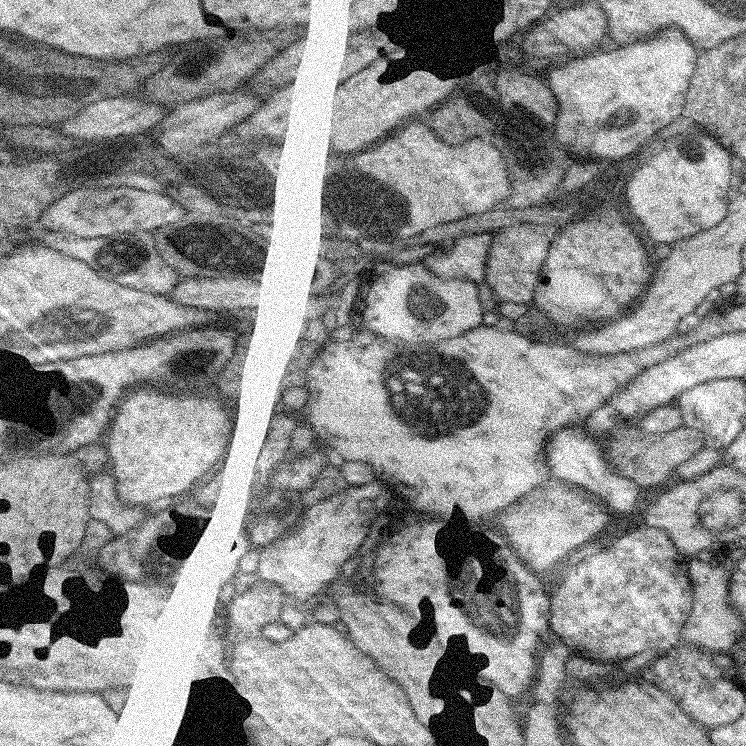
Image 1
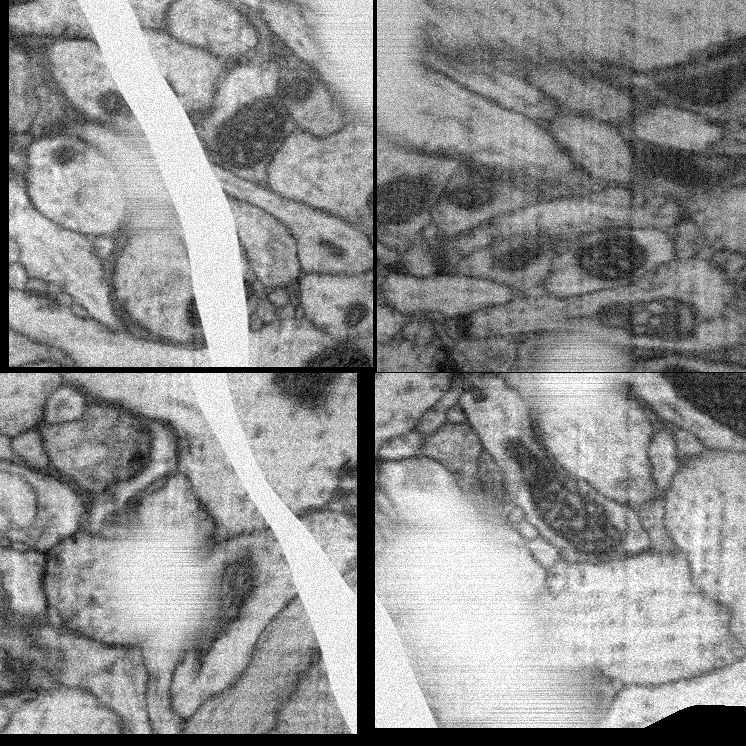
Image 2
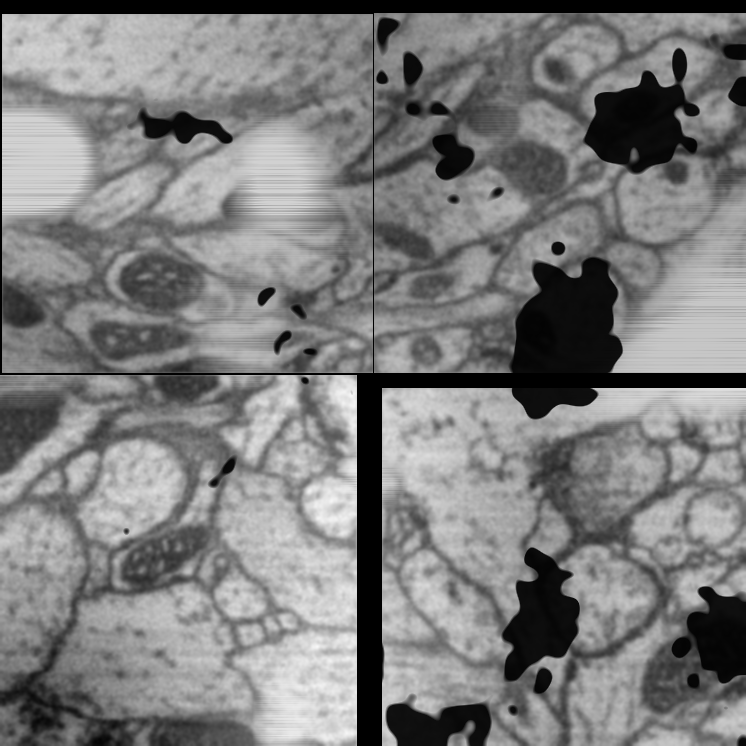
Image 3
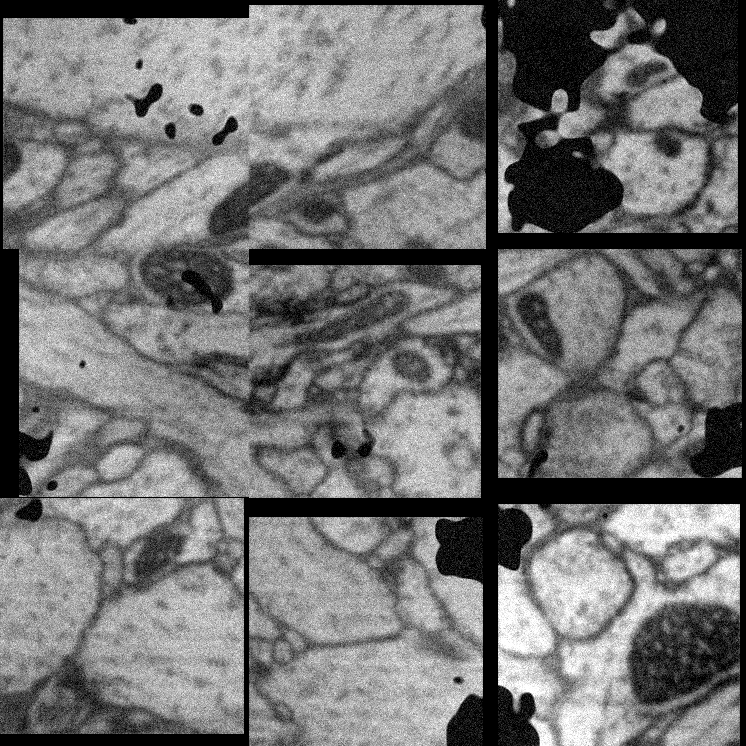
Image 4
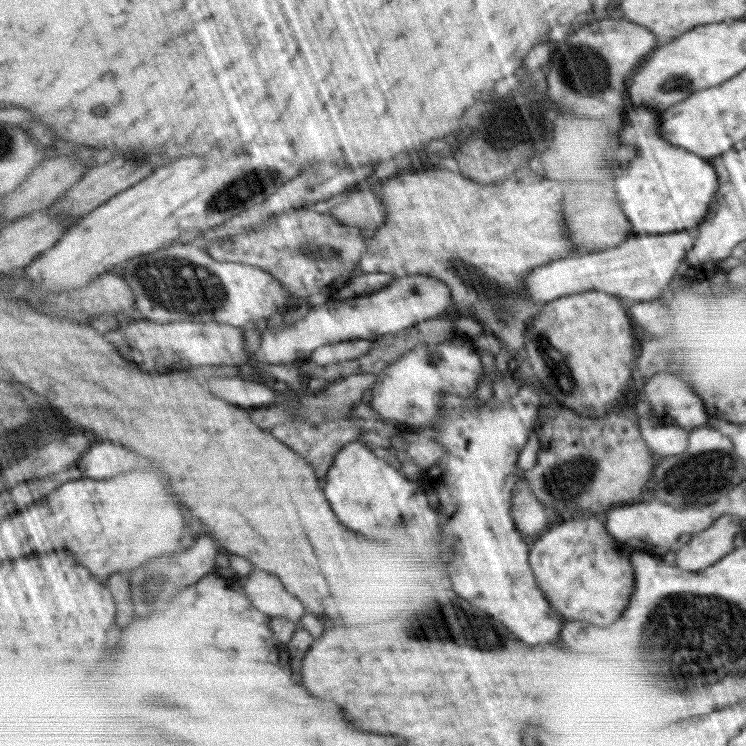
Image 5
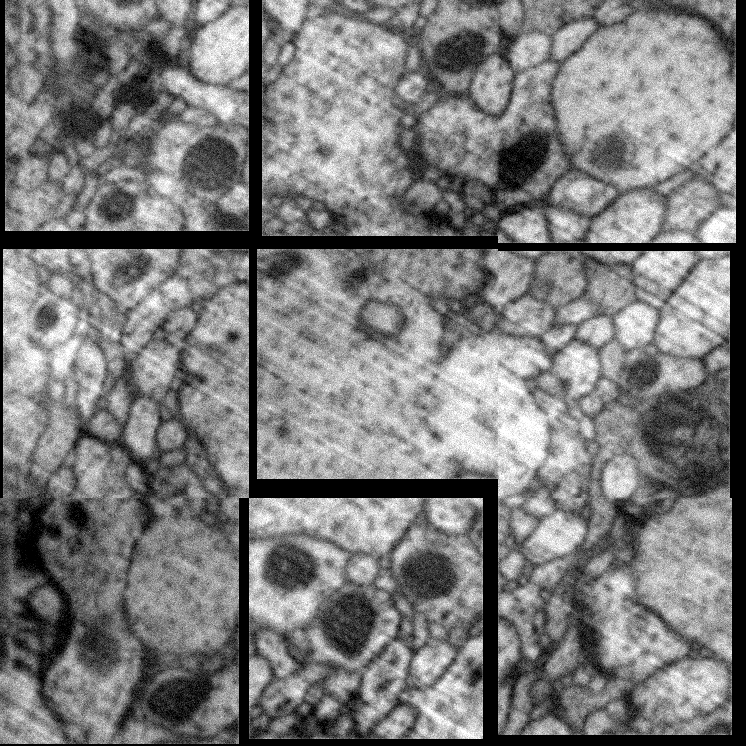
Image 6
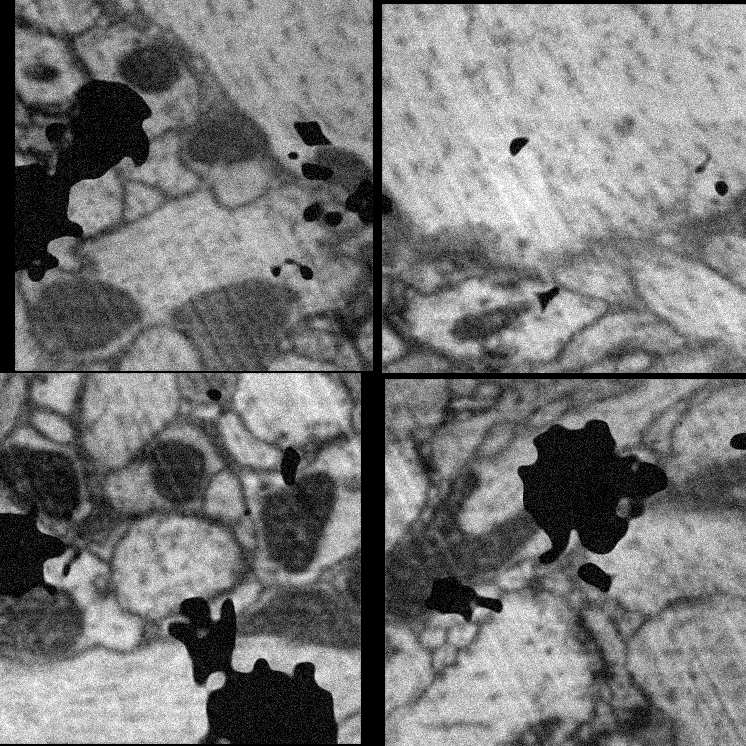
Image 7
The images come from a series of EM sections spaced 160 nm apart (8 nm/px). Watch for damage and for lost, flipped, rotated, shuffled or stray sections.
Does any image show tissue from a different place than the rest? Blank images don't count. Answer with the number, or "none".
6

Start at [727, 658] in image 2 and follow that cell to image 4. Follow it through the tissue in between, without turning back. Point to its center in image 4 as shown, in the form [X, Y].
[191, 649]

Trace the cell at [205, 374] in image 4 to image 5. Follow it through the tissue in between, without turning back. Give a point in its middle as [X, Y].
[241, 391]

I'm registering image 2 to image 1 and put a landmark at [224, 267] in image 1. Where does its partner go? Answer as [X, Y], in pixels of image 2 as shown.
[513, 266]

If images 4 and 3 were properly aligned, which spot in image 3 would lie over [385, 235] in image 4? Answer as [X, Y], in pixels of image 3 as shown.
[397, 242]

